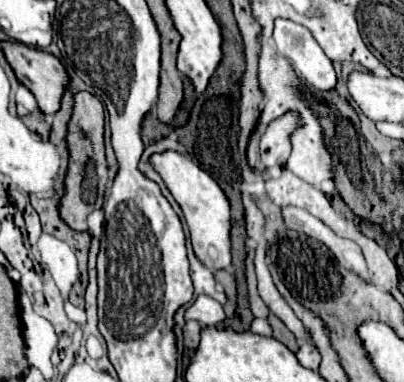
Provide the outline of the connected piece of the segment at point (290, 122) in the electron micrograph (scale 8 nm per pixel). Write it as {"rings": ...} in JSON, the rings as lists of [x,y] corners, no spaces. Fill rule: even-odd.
{"rings":[[[285,114],[265,128],[265,134],[261,136],[261,162],[265,168],[285,164],[291,152],[289,134],[295,130],[295,126],[297,118],[293,114]]]}

